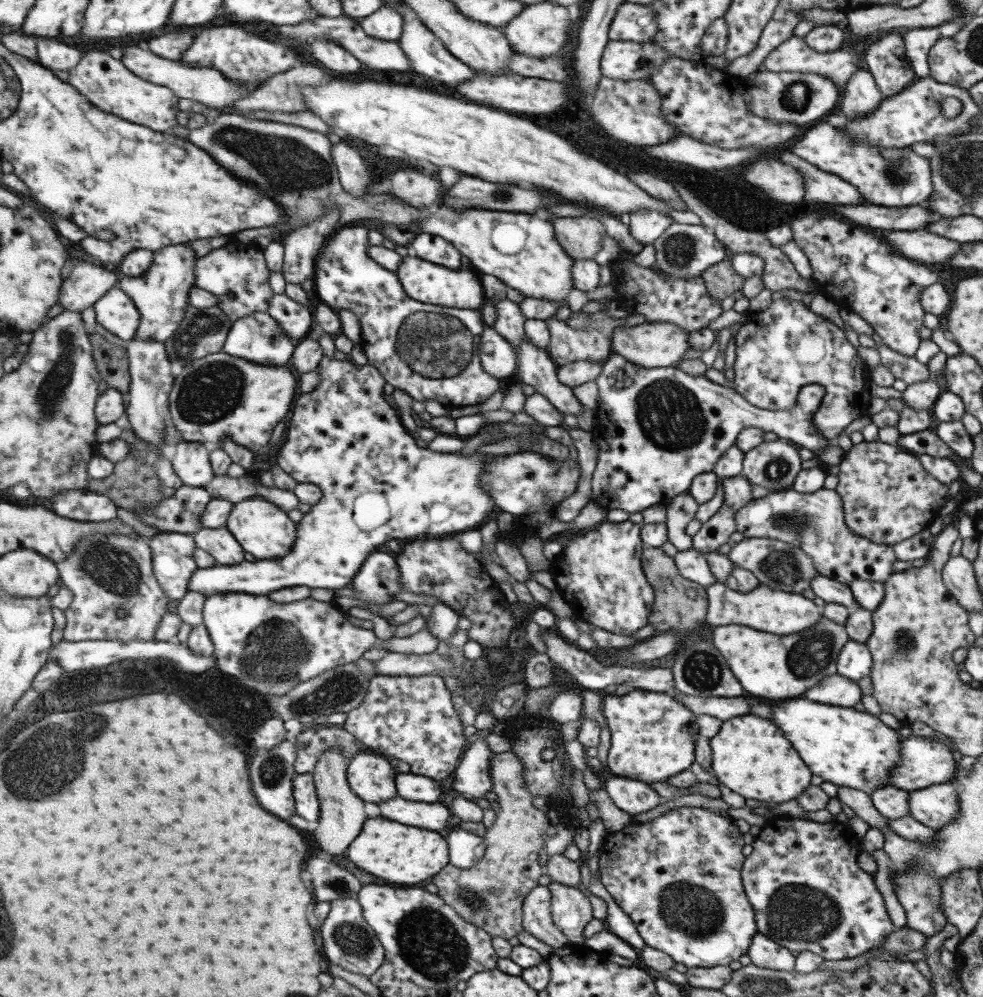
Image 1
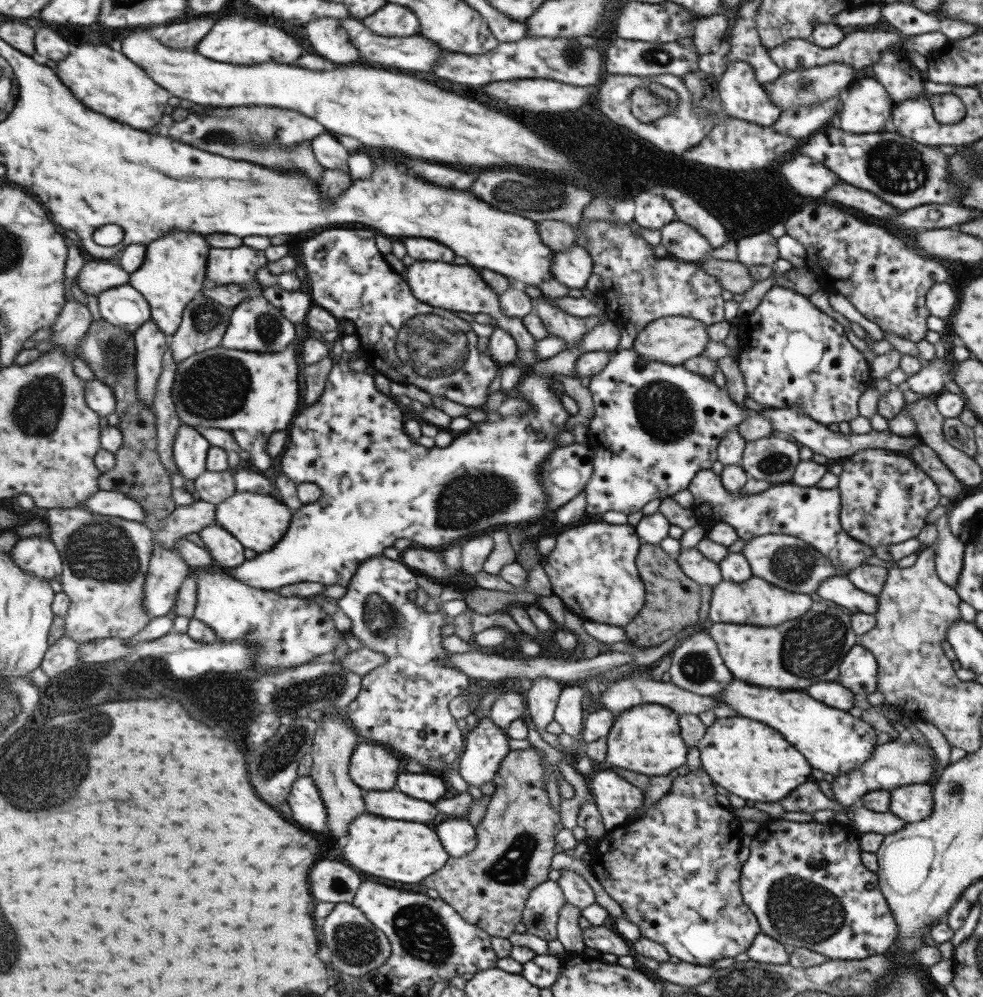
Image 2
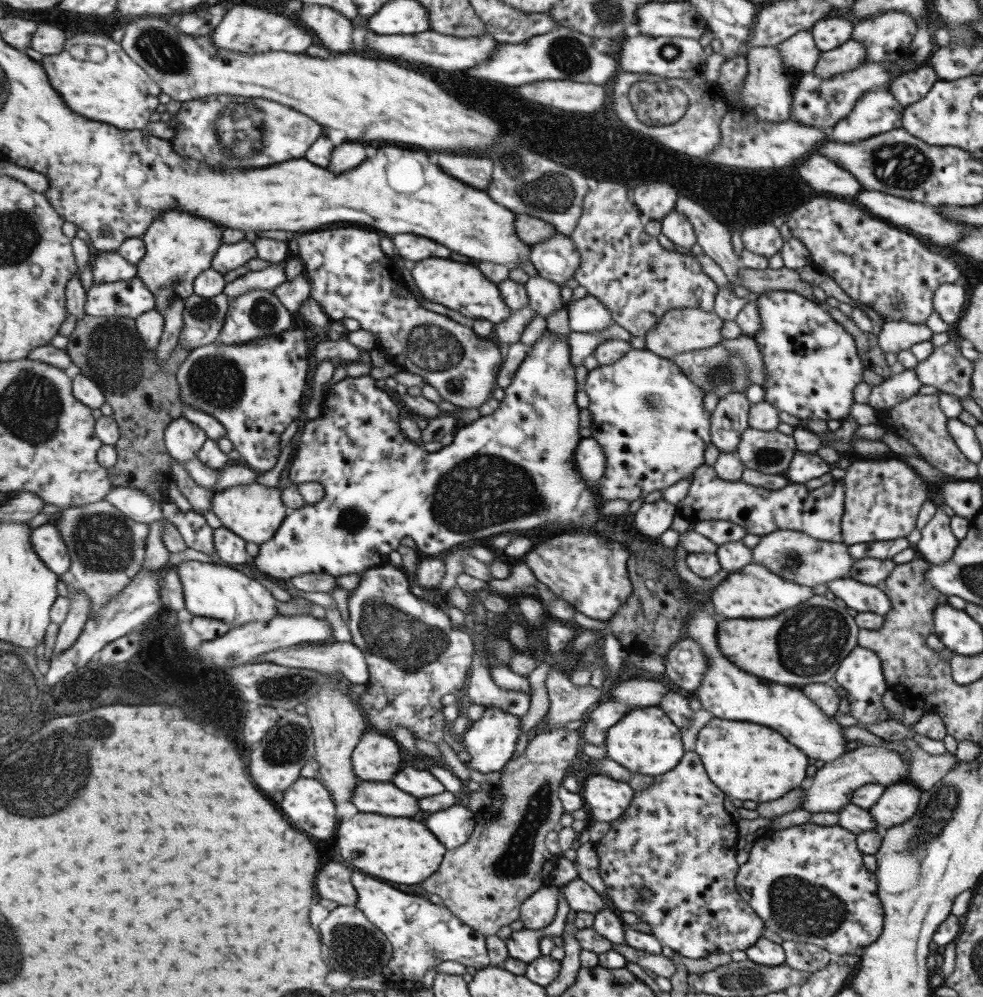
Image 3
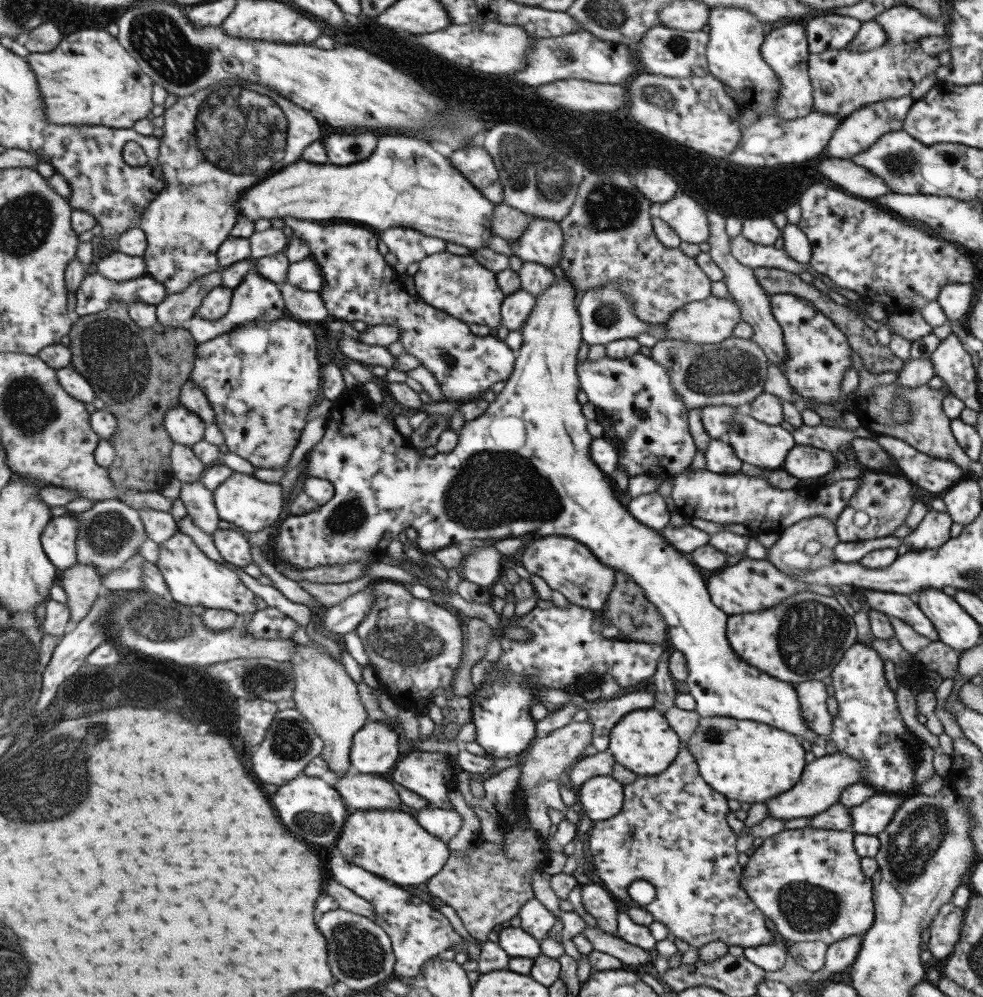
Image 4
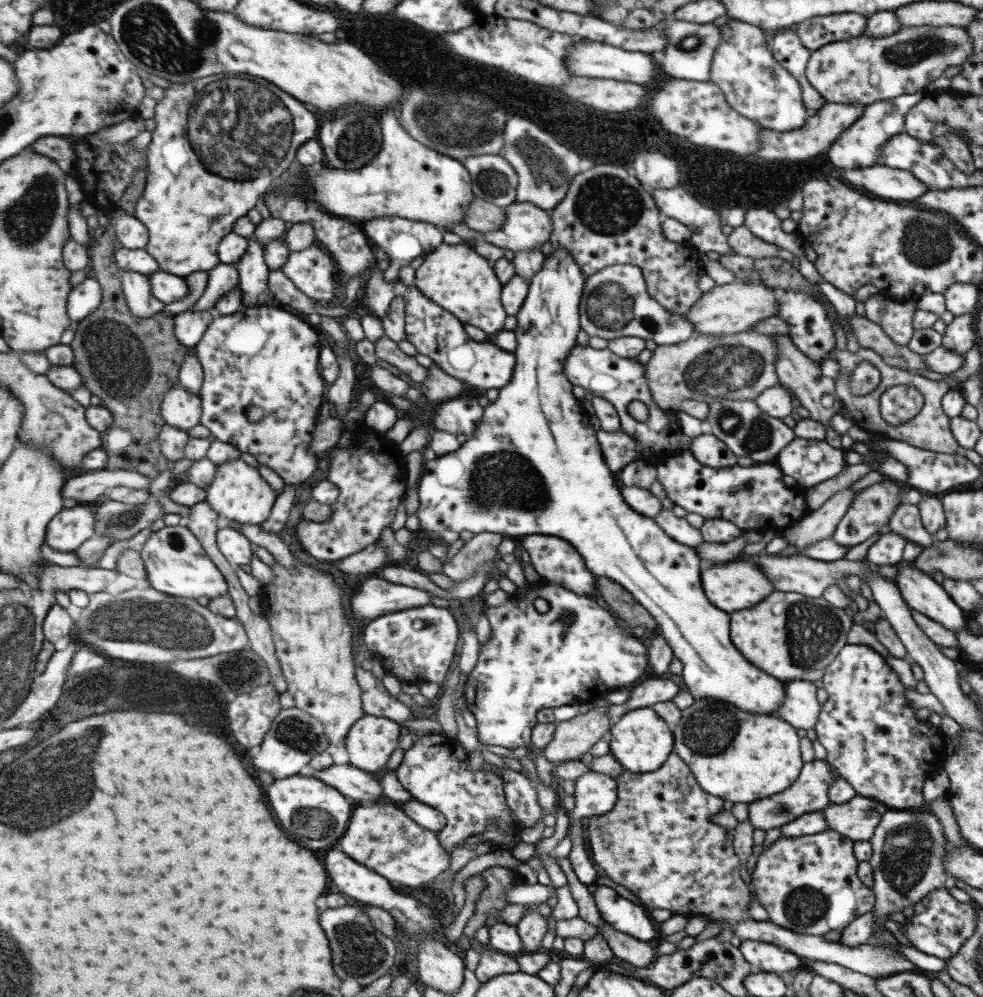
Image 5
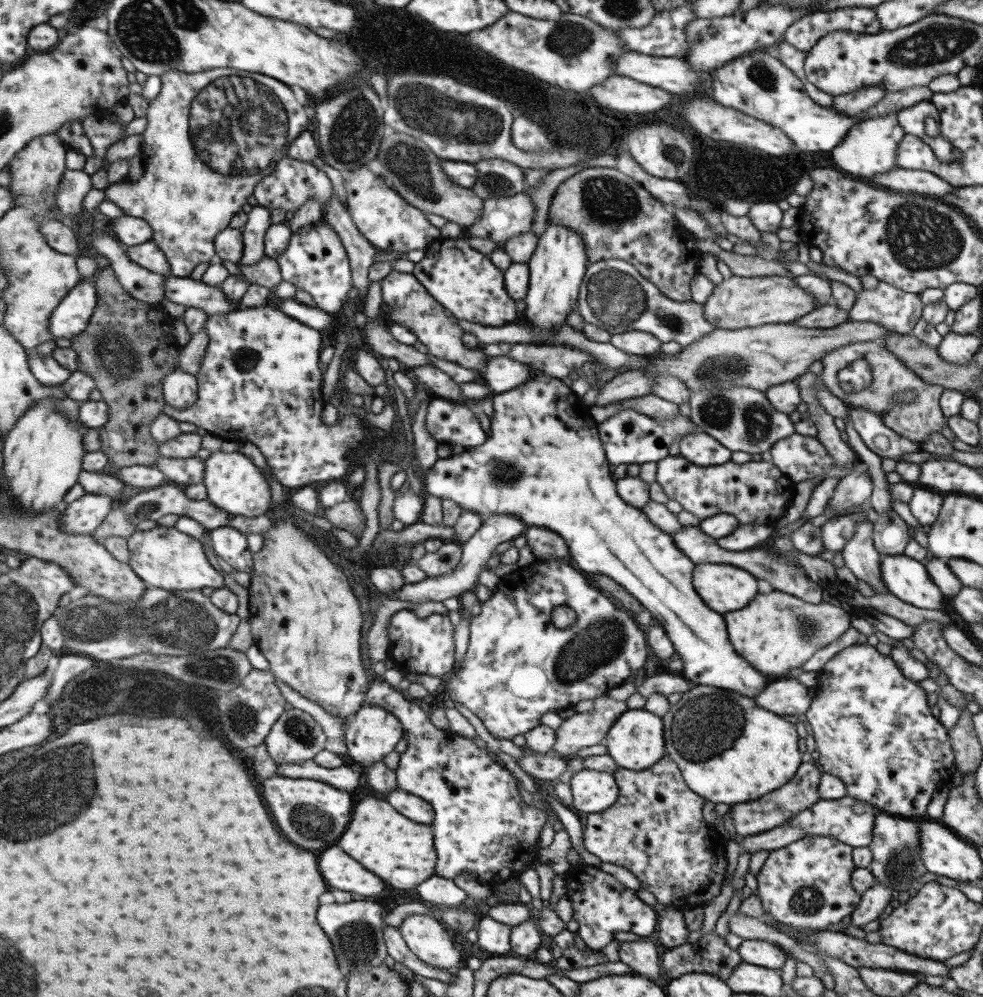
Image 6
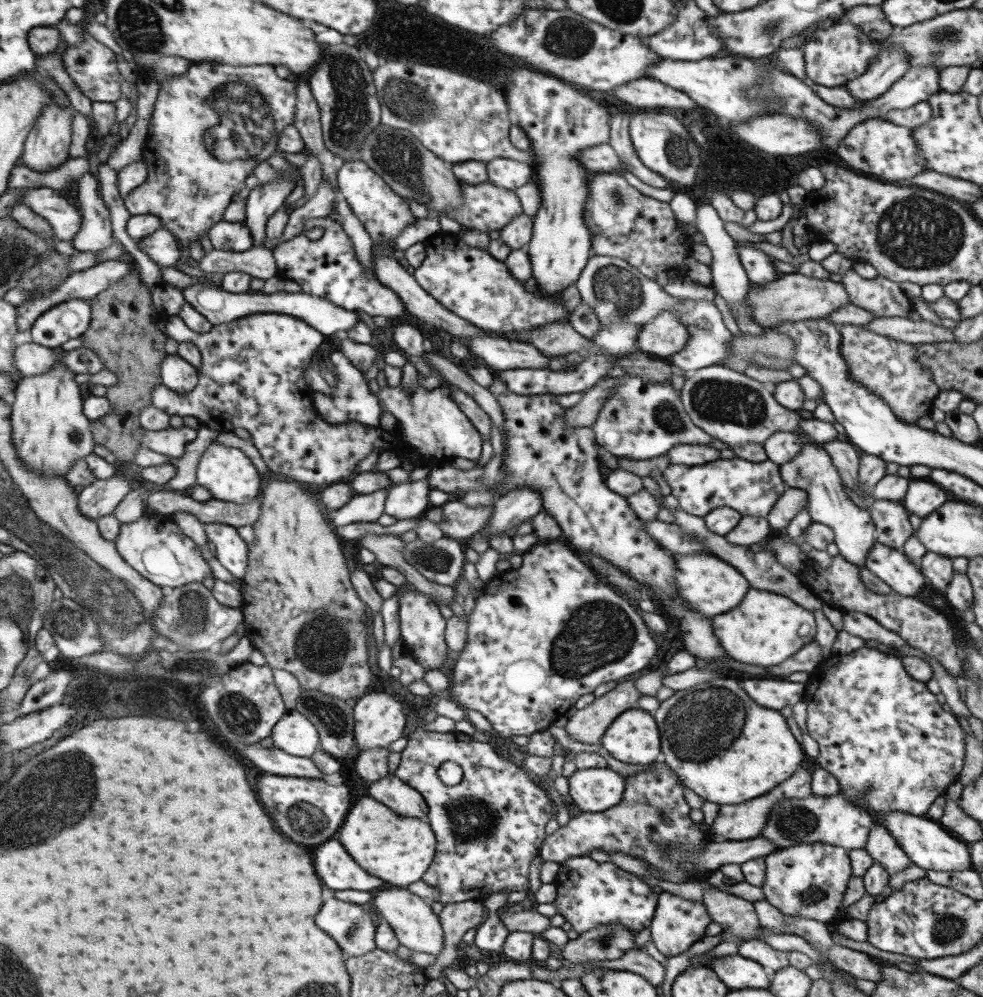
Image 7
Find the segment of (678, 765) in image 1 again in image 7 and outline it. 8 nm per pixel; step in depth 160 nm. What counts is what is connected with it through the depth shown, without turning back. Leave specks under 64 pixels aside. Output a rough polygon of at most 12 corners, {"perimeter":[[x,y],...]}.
{"perimeter":[[637,708],[617,715],[599,744],[625,764],[661,755],[654,718]]}

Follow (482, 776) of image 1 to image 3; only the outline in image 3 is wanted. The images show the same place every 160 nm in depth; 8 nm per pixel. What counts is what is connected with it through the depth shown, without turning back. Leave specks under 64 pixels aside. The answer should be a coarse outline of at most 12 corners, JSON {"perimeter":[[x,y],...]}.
{"perimeter":[[487,706],[463,732],[466,768],[500,772],[520,717]]}

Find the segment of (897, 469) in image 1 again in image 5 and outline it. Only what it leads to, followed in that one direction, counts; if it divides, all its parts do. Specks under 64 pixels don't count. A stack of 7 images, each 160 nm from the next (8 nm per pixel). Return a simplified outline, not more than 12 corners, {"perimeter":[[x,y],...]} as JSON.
{"perimeter":[[888,479],[855,493],[831,540],[851,548],[903,508]]}

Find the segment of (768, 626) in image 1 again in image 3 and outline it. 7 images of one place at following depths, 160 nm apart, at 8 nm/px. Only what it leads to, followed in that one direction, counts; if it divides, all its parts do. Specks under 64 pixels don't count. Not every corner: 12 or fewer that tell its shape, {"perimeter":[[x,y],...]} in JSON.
{"perimeter":[[753,562],[709,594],[720,620],[771,618],[813,596]]}

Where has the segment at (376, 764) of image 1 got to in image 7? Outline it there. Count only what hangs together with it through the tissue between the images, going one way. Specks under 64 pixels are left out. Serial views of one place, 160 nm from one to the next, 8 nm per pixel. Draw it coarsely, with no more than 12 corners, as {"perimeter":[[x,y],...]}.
{"perimeter":[[397,696],[353,707],[357,751],[389,748],[408,718]]}

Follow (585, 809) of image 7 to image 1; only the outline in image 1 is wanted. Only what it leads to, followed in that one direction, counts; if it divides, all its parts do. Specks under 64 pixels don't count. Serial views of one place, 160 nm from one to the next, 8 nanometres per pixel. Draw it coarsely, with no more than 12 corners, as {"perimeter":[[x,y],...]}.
{"perimeter":[[613,775],[602,789],[630,816],[663,802],[647,783]]}

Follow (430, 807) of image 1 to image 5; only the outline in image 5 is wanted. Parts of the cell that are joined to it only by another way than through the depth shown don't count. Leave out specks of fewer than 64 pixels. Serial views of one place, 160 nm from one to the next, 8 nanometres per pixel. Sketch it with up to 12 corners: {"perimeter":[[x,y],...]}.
{"perimeter":[[334,764],[309,773],[347,798],[377,802],[381,782],[356,766]]}

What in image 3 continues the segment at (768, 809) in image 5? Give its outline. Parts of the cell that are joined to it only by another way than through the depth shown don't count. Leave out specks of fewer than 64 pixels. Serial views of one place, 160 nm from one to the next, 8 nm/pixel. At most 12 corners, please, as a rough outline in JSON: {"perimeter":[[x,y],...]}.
{"perimeter":[[881,746],[850,747],[825,762],[799,809],[837,813],[857,787],[884,787],[908,764]]}

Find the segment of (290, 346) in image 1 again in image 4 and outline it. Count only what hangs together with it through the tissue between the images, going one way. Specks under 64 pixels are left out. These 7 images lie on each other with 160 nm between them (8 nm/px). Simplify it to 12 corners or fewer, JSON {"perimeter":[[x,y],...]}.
{"perimeter":[[257,259],[234,289],[220,321],[194,315],[186,327],[199,344],[254,320],[288,316],[275,281],[259,274]]}

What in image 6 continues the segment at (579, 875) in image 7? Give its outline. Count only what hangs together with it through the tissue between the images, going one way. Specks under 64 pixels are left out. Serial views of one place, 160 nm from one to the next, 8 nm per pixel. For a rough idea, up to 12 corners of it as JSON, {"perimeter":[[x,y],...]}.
{"perimeter":[[599,867],[565,872],[572,928],[592,950],[649,936],[656,906]]}

